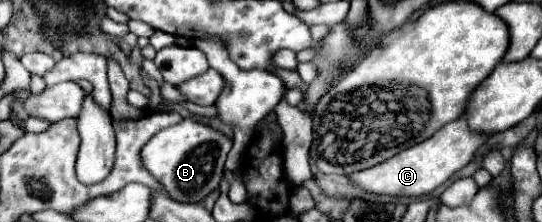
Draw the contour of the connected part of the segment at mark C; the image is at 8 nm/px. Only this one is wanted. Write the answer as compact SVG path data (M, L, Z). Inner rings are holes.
M461 115L453 123L443 125L435 135L425 139L423 143L405 149L403 153L397 153L383 165L375 165L371 169L353 173L349 179L371 191L371 193L385 193L395 197L421 197L435 191L439 185L443 185L455 171L463 169L475 155L475 151L489 139L485 133L475 133L467 125L467 117Z

